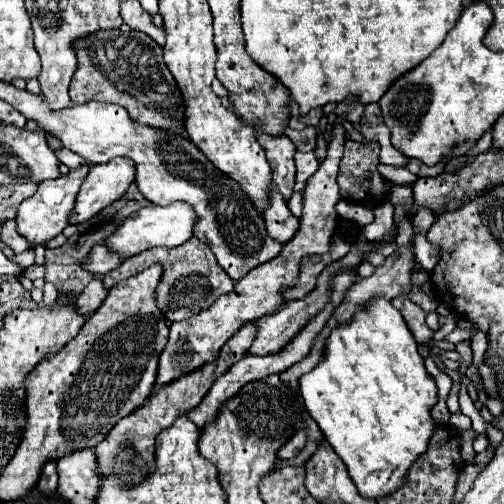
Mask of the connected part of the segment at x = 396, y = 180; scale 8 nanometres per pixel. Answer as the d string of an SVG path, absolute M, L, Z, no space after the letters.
M385 164L377 166L381 175L396 185L413 184L418 177L405 167L393 167Z

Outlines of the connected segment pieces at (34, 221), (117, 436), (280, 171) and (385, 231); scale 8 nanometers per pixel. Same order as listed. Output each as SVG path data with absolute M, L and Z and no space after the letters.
M81 164L75 170L69 170L67 174L61 174L53 180L45 180L39 184L39 190L35 192L35 196L27 198L17 212L17 230L21 236L25 236L29 240L31 246L35 244L45 244L47 240L55 238L57 234L63 232L65 226L69 226L69 216L75 208L75 198L79 194L81 182L85 180L89 172L89 164Z
M247 322L245 326L239 328L239 332L235 332L229 338L229 342L219 352L217 360L213 360L211 364L203 364L201 368L197 368L197 370L193 370L193 372L189 372L189 374L185 374L185 376L181 376L181 378L177 378L177 380L161 386L155 394L151 394L151 398L143 404L143 408L137 408L135 412L131 412L123 420L119 420L119 424L115 424L115 428L107 434L107 438L101 444L97 444L97 448L95 448L95 452L99 456L99 474L111 472L113 462L115 462L115 452L119 452L119 444L123 444L125 440L129 440L131 446L147 462L147 470L145 472L151 472L151 468L153 468L153 452L155 452L155 444L153 442L155 442L157 434L163 428L167 428L167 424L171 424L179 414L185 414L191 408L195 408L199 404L199 400L203 400L203 396L207 394L207 388L211 388L211 384L215 382L215 378L221 376L231 364L235 364L235 360L239 360L239 356L245 356L247 354L249 346L255 340L255 330L257 330L255 322Z
M261 128L257 130L257 140L263 146L263 150L267 152L267 160L273 170L273 182L277 184L277 190L287 200L291 196L293 184L295 184L293 154L297 148L287 136L271 136L271 134L265 134Z
M383 202L373 212L375 212L375 220L371 224L363 226L363 236L367 236L367 240L383 240L385 236L389 236L395 230L393 208L391 208L391 204Z

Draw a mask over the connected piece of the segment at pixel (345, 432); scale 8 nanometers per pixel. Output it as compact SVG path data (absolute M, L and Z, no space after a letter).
M373 296L355 316L331 330L317 366L299 378L299 392L311 418L321 428L325 440L345 462L351 480L365 498L381 498L403 484L407 468L425 452L435 430L431 408L437 402L435 380L427 374L425 362L417 352L417 342L403 316L385 296Z

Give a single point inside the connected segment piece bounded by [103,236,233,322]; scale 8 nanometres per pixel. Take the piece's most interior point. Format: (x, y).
(192, 280)

